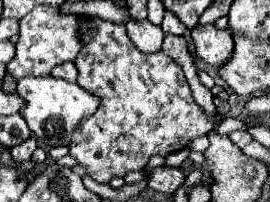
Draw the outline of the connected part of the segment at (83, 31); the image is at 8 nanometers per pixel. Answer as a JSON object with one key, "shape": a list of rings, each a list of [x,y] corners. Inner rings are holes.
{"shape":[[[84,18],[80,20],[80,40],[82,50],[78,52],[74,64],[78,68],[76,84],[84,90],[96,94],[100,98],[98,110],[92,118],[82,120],[72,132],[70,140],[70,156],[78,160],[80,166],[86,168],[88,176],[92,176],[100,184],[108,184],[114,176],[124,178],[132,170],[144,170],[148,160],[154,154],[172,154],[186,148],[194,138],[206,136],[218,124],[210,122],[208,114],[196,104],[192,90],[184,78],[180,64],[176,64],[164,52],[144,54],[140,52],[126,34],[124,24],[114,24],[102,18]]]}

